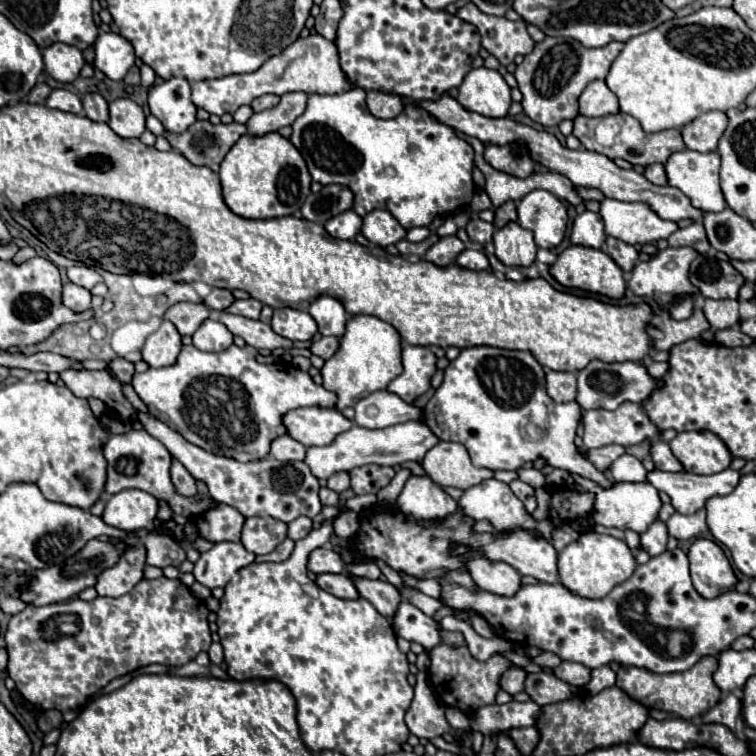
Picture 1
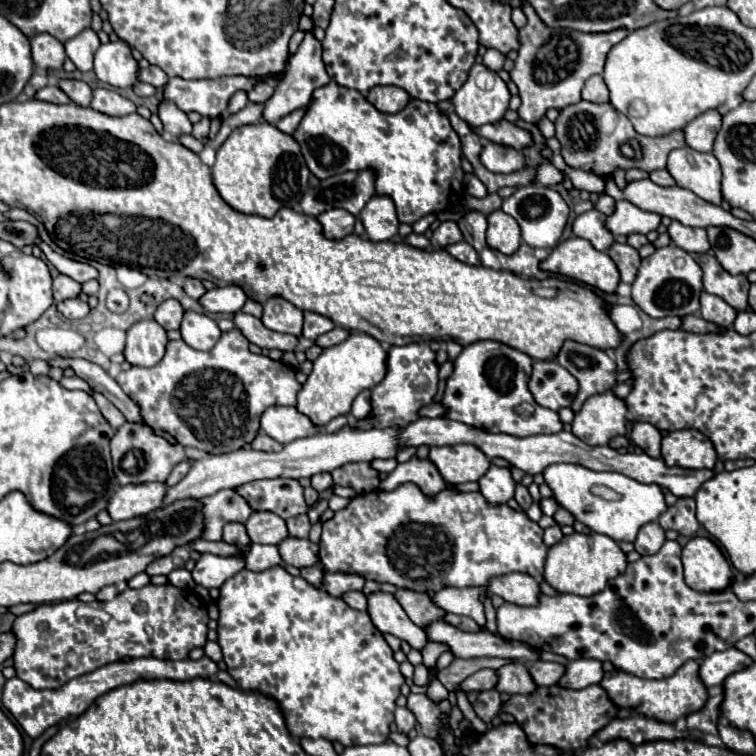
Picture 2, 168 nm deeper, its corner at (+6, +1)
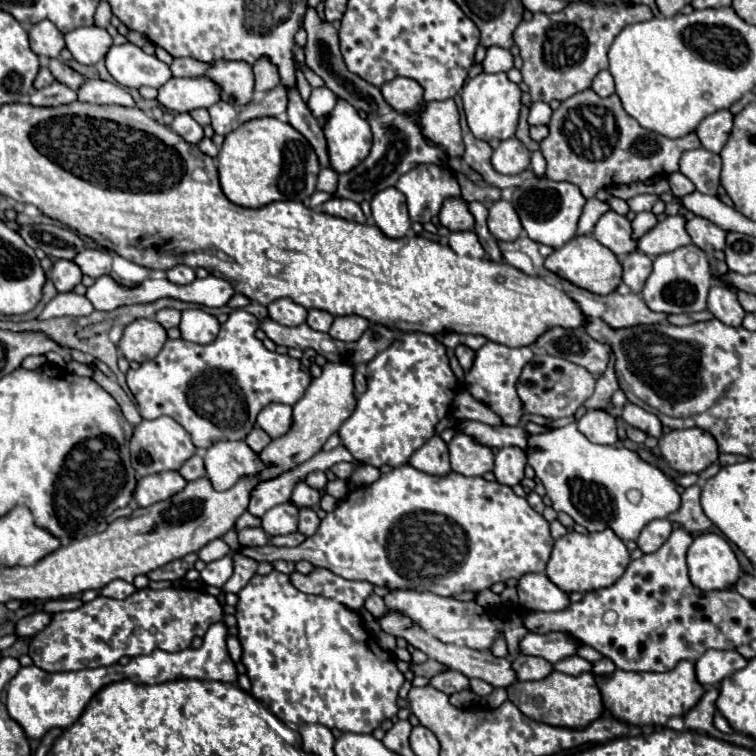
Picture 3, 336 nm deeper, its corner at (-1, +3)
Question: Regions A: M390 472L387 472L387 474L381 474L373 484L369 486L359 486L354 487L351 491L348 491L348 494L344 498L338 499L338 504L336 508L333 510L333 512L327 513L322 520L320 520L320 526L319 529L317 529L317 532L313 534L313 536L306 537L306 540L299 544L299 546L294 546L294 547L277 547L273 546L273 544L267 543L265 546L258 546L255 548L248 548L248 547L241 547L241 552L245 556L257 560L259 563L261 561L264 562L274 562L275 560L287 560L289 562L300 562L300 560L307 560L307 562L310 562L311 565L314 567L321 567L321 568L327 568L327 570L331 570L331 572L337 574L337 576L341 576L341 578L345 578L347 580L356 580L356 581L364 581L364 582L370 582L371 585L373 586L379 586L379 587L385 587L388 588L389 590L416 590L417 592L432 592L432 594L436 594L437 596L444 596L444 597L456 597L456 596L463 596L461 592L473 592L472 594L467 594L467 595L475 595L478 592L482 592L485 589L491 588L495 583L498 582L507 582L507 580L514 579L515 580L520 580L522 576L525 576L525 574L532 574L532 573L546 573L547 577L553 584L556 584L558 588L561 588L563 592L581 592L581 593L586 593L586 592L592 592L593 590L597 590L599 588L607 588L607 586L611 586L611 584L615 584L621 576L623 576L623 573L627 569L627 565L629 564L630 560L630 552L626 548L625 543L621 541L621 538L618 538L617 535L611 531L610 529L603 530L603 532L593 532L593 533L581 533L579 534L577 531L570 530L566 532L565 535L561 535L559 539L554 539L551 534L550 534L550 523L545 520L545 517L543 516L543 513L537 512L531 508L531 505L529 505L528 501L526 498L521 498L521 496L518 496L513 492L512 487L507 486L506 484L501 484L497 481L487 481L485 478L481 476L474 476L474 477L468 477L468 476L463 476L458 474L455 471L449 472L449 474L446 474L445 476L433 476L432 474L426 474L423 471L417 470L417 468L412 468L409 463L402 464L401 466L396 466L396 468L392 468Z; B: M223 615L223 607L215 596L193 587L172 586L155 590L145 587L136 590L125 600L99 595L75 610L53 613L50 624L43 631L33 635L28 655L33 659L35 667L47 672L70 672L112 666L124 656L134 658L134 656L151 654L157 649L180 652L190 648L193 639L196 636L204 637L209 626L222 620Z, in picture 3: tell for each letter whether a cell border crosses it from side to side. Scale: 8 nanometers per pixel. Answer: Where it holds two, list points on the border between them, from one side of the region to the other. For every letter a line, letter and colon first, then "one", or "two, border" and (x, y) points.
A: two, border (555, 539), (545, 564), (546, 572)
B: one

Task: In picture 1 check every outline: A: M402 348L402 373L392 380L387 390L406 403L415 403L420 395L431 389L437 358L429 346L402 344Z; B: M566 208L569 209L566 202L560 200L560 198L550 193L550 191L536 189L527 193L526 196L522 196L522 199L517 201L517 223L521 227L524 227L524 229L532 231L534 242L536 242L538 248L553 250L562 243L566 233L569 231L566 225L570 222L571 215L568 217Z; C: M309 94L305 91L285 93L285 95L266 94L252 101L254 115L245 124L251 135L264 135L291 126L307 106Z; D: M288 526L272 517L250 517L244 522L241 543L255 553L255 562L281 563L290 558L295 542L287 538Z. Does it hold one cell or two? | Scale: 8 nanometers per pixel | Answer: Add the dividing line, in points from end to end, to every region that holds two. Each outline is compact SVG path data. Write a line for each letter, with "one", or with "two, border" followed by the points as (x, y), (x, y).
A: one
B: one
C: two, border (280, 96), (275, 105), (254, 112)
D: two, border (286, 538), (270, 552), (256, 556)

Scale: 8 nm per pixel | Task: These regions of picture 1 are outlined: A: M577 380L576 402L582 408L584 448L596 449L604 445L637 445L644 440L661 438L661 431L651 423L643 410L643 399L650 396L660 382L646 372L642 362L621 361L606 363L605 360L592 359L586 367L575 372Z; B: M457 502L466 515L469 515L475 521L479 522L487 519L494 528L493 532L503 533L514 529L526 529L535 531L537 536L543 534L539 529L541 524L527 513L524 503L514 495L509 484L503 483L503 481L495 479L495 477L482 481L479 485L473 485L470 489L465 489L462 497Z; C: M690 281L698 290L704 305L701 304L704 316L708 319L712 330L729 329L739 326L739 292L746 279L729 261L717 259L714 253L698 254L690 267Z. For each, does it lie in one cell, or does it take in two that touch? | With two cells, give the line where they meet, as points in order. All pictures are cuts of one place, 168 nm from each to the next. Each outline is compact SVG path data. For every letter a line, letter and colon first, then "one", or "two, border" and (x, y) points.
A: two, border (640, 403), (625, 400), (611, 410), (591, 408), (583, 411)
B: one
C: two, border (703, 299), (709, 297), (738, 300)

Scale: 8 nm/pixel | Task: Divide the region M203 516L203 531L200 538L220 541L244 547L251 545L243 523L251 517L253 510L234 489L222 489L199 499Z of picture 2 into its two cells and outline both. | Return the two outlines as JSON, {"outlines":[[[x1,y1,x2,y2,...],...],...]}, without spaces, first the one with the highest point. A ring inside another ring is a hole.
{"outlines":[[[222,489,199,499,203,516,203,531,200,538,207,541,223,539,223,527,228,522,246,523,253,510,234,489]],[[228,522,228,524,224,525,223,541,239,547,251,545,245,526,239,522]]]}

